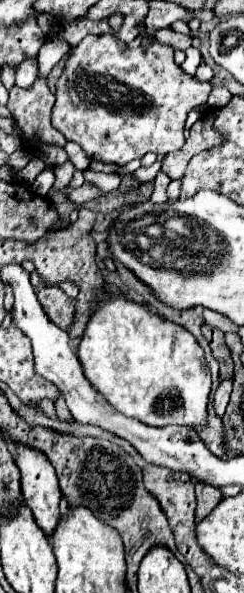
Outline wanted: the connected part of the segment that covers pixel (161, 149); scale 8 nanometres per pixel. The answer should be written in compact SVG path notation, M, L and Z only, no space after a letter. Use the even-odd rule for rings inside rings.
M89 34L75 48L69 50L63 74L57 80L57 100L53 106L51 124L67 140L77 142L89 158L125 166L135 158L143 158L147 152L165 156L179 150L185 142L183 128L187 112L199 104L205 104L209 92L211 84L199 82L195 76L185 74L173 60L173 48L161 46L157 40L153 40L147 50L143 50L127 48L119 42L119 38L111 34Z

